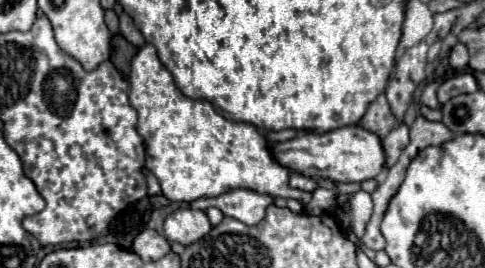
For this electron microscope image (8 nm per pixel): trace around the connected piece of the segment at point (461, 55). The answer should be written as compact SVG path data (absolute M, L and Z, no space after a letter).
M456 43L456 47L452 47L450 65L452 69L464 69L468 65L468 47L464 43Z

